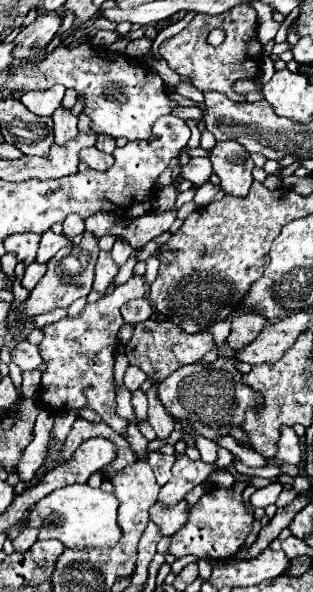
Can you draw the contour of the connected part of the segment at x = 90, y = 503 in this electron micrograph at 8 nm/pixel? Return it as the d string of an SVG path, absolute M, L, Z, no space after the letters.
M87 483L67 485L61 489L55 489L53 493L37 501L29 513L27 525L39 529L39 539L59 539L71 549L115 547L123 537L123 531L117 523L117 507L119 507L119 501L113 493L93 489Z

